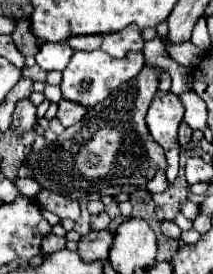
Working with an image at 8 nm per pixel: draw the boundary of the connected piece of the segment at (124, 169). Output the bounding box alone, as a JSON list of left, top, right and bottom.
[26,66,166,198]

